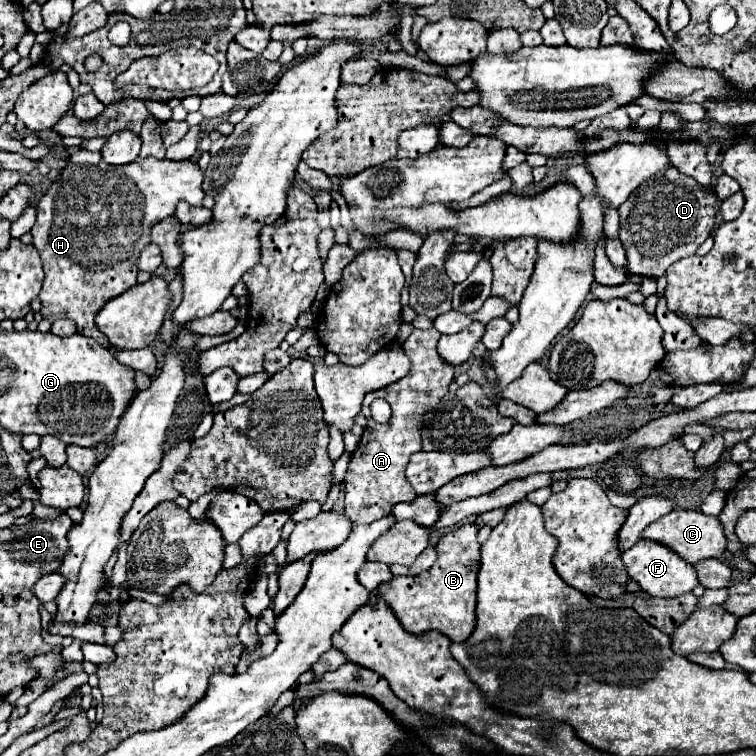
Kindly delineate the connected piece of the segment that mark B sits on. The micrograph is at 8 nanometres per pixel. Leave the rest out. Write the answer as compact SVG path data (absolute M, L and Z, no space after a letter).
M464 523L452 529L440 537L438 559L428 571L416 577L392 577L378 587L406 631L426 633L436 629L450 637L450 641L464 641L470 637L476 623L476 575L480 569L480 543L476 535L476 523Z

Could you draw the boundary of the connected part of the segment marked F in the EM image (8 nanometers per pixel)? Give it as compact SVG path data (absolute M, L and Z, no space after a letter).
M640 539L632 549L622 553L622 561L630 579L634 579L640 585L640 589L650 597L678 597L682 593L690 593L698 585L694 567L690 563L684 563L674 551L660 543Z

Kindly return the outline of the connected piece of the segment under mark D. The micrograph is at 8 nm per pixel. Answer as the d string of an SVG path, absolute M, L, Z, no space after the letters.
M668 167L662 175L640 183L636 191L620 205L620 231L618 237L626 249L628 271L642 277L662 277L666 269L682 257L694 255L696 249L710 237L716 219L716 197L710 189Z

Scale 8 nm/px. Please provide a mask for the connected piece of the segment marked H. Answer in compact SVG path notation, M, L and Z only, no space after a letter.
M146 157L146 159L136 159L128 165L120 165L120 167L114 167L114 165L108 165L108 167L100 167L100 165L74 165L74 163L68 163L64 167L64 171L60 173L60 177L50 185L50 189L42 195L42 199L38 201L38 215L36 215L36 223L32 227L32 245L38 249L42 261L44 261L44 271L46 271L46 279L44 279L44 285L42 285L42 291L40 291L40 301L42 301L42 317L46 317L48 321L56 321L58 317L66 317L66 319L72 319L78 327L78 333L82 335L88 335L92 339L96 339L100 345L104 347L110 347L108 343L108 337L96 329L96 323L94 323L94 317L96 313L116 295L128 291L130 287L136 285L136 261L138 261L138 255L140 251L150 243L150 229L154 223L162 221L166 217L164 209L172 209L172 215L174 215L174 209L176 209L176 203L182 199L182 201L188 201L190 205L202 205L202 199L204 199L204 191L202 191L202 171L200 167L194 163L194 161L168 161L168 159L156 159L156 157Z

